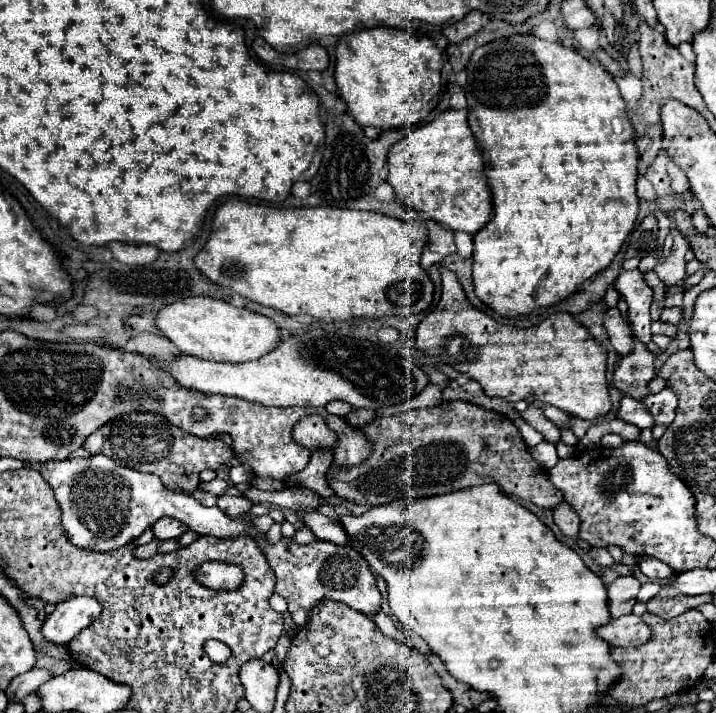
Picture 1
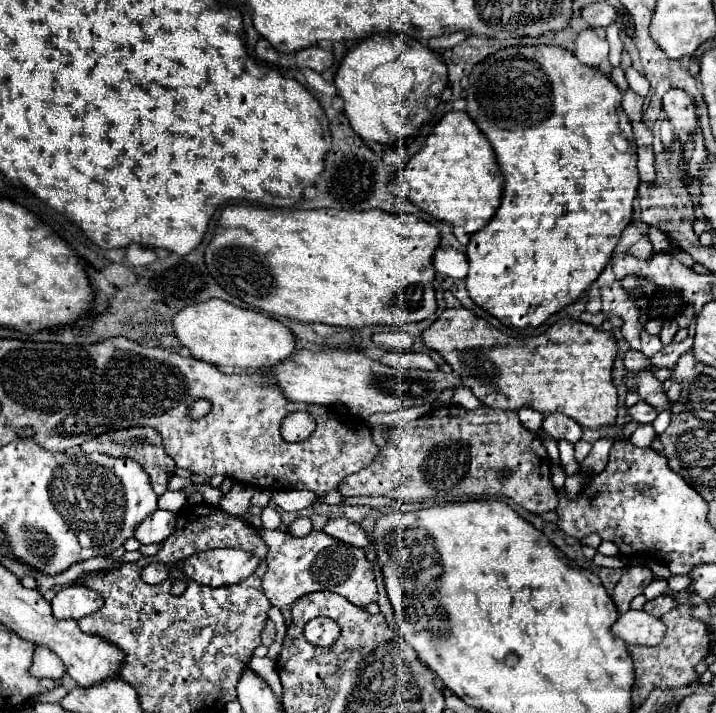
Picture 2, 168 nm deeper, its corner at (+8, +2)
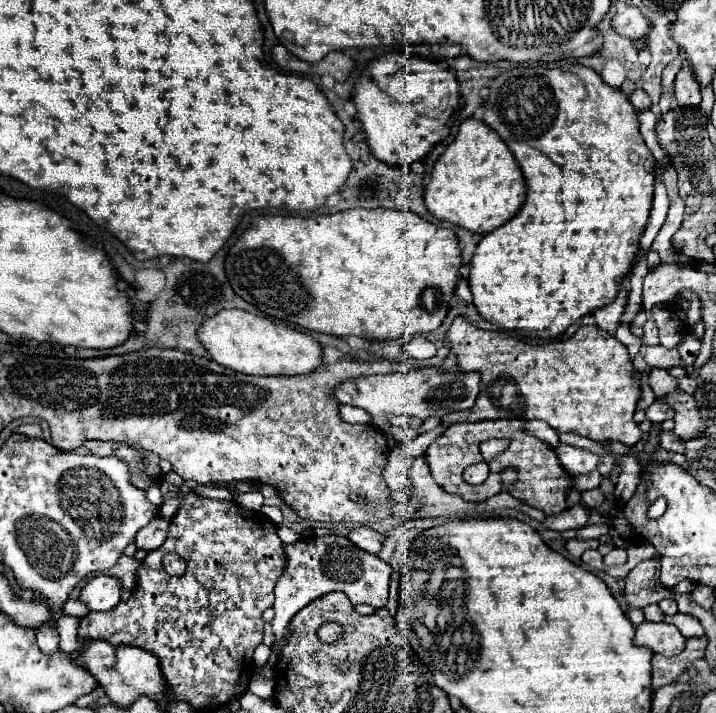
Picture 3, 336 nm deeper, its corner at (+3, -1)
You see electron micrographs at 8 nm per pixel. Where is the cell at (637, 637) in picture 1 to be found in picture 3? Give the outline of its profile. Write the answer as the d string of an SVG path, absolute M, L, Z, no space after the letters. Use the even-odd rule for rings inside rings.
M645 621L637 627L635 633L635 645L647 647L653 653L659 655L677 655L685 649L685 637L679 633L679 629L671 623L651 623Z

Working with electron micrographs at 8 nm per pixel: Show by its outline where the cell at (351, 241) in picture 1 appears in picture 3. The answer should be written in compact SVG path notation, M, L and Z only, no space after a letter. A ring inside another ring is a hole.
M353 209L353 211L341 211L335 215L319 215L319 217L299 217L299 215L257 215L253 217L253 227L249 227L243 237L231 247L227 259L225 259L225 271L229 277L231 287L237 295L241 295L245 301L253 303L259 311L273 319L287 321L291 325L319 331L335 337L347 337L347 335L359 335L369 337L375 341L387 341L387 339L399 339L399 337L411 337L415 333L429 333L437 329L447 311L449 311L449 299L455 293L457 281L461 279L461 249L455 231L437 227L425 219L421 219L417 213L411 211L391 211L391 209Z

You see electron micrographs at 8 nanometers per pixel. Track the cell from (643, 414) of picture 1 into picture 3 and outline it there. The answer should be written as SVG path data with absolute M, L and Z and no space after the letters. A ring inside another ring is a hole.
M657 399L647 411L647 417L651 423L663 423L665 419L671 419L673 417L673 407L661 399Z

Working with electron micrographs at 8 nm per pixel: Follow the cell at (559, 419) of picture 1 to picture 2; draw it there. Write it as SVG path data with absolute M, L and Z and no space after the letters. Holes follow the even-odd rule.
M548 414L542 422L542 428L554 440L578 442L580 436L582 436L582 428L576 422L572 422L572 418L566 418L564 414Z

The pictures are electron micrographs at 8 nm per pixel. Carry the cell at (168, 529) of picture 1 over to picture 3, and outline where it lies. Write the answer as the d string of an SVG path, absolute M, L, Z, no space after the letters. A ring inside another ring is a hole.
M155 517L149 525L145 525L145 529L139 529L135 537L137 549L143 549L143 551L159 549L167 537L167 531L169 531L169 521L163 517Z

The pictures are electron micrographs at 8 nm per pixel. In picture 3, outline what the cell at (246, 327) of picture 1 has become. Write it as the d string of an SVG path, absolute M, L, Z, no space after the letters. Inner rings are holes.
M227 309L207 319L199 331L199 339L213 361L245 375L305 375L323 363L323 347L311 335L241 309Z

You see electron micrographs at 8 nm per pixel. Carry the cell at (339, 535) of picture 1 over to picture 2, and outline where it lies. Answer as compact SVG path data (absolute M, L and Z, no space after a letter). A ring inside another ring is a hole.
M338 518L338 520L328 520L326 526L322 528L322 532L326 532L328 536L358 546L358 548L366 548L368 546L368 536L366 532L360 528L360 524L348 520L348 518Z

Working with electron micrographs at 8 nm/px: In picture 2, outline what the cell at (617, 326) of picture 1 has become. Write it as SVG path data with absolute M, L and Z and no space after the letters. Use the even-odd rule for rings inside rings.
M628 350L626 354L624 354L624 366L628 368L628 370L642 370L642 368L652 368L652 364L650 364L650 360L642 354L642 352L638 352L638 350Z

